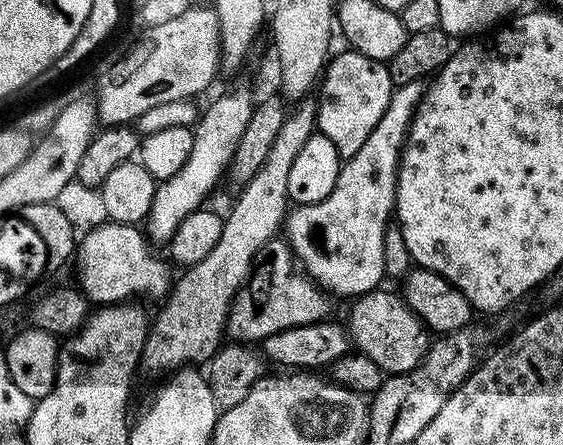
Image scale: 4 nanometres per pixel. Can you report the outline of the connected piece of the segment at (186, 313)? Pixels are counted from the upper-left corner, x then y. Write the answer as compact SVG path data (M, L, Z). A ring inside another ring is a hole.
M300 103L296 107L300 108L288 115L273 146L269 146L265 166L261 166L246 187L238 191L239 198L231 213L226 213L221 242L213 246L213 251L203 261L186 269L182 273L184 276L172 283L171 291L162 301L163 309L150 321L143 346L142 371L172 374L184 366L199 366L202 360L202 364L210 361L224 343L227 315L233 298L239 293L239 287L246 284L257 250L261 250L265 242L276 239L278 232L275 231L278 228L280 231L289 211L289 169L293 167L301 146L316 135L316 105L307 103Z

